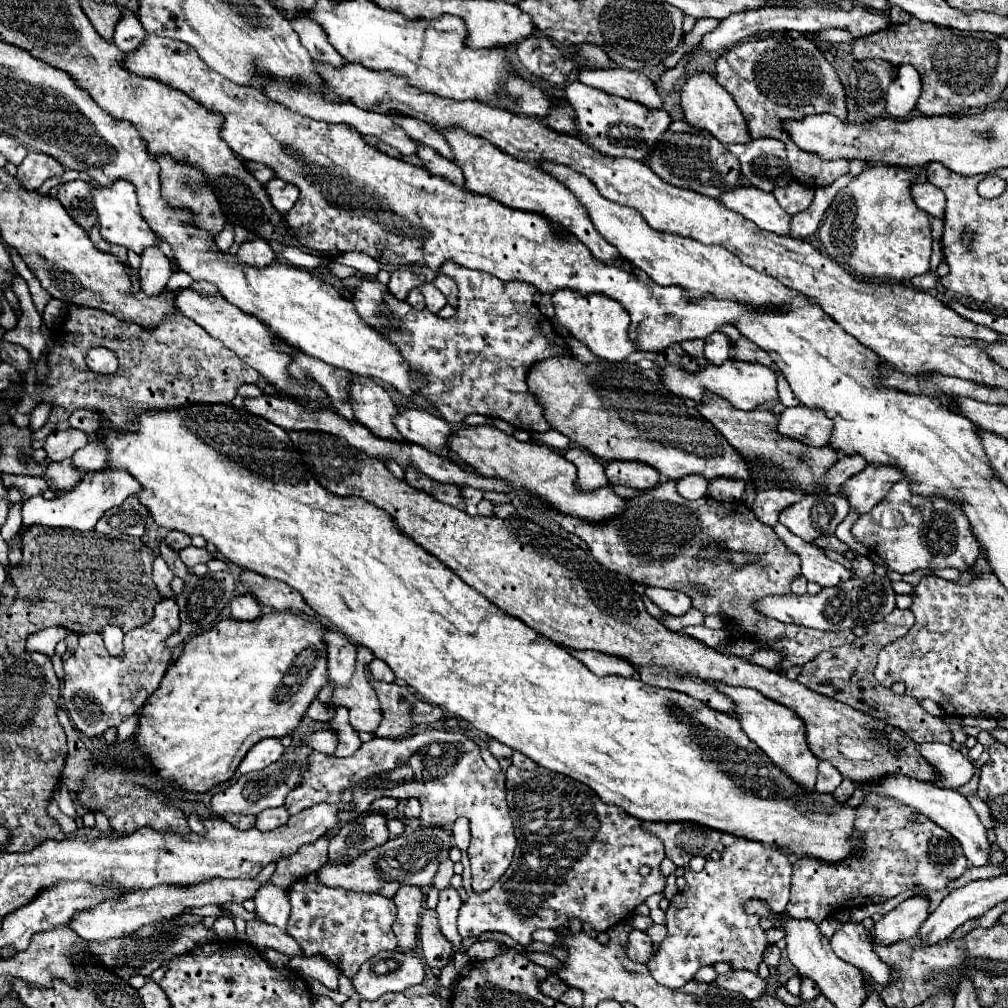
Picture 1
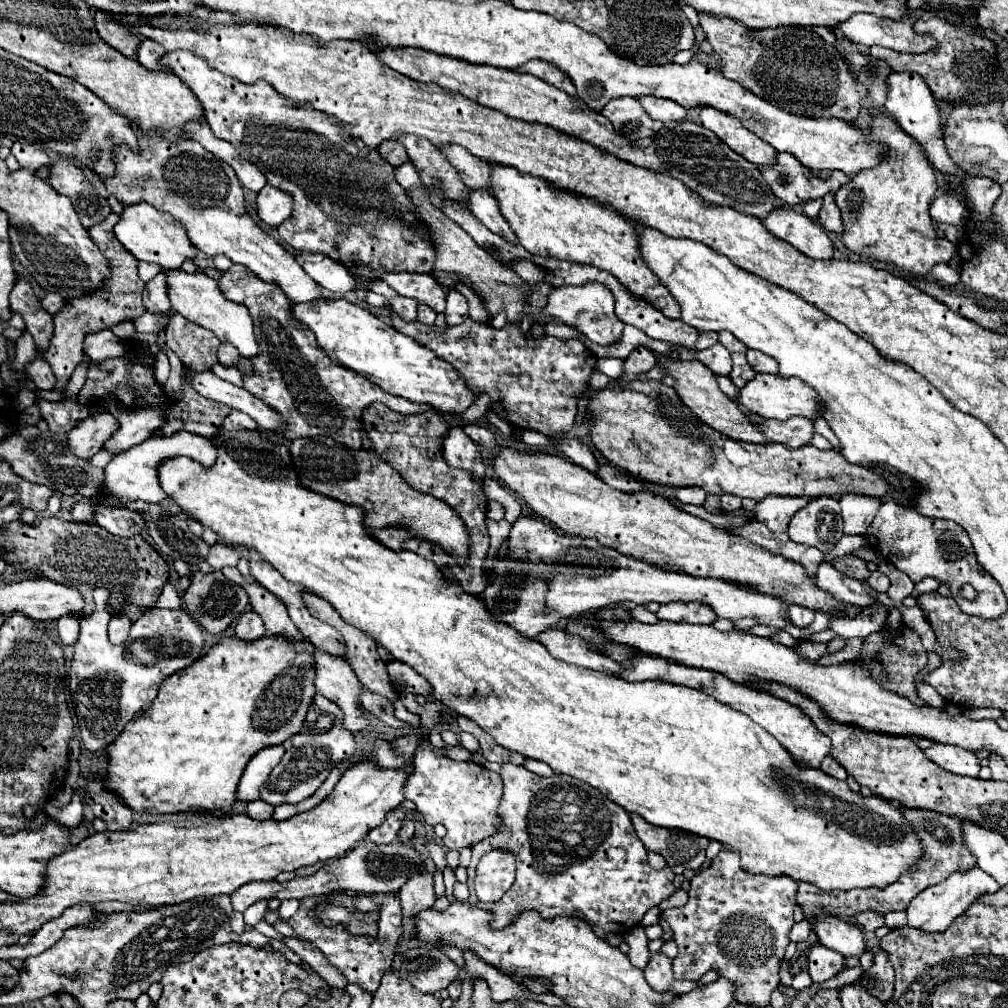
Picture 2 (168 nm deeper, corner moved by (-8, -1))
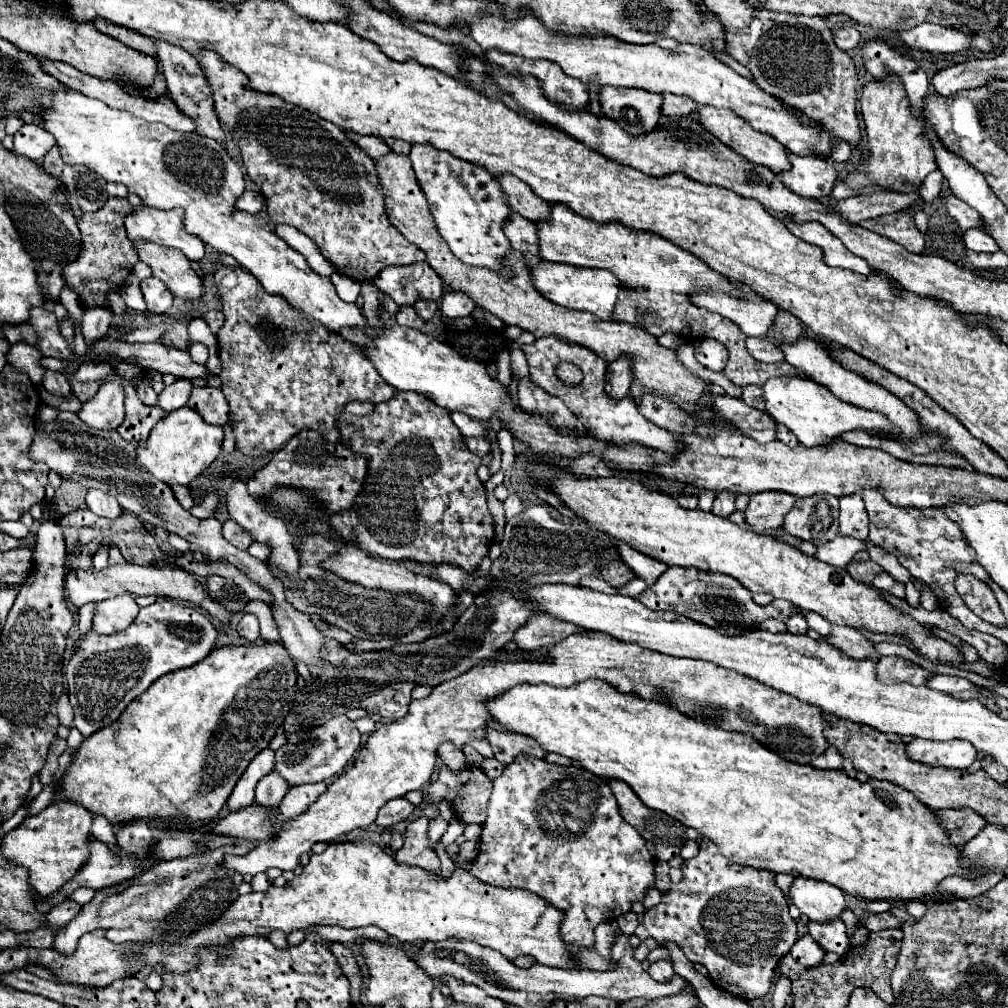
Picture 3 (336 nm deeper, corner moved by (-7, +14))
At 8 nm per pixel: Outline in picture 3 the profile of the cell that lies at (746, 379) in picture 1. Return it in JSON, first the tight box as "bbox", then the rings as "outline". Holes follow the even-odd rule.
{"bbox":[762,378,900,448],"outline":[[[770,378],[762,386],[762,394],[766,400],[768,414],[774,416],[776,422],[784,424],[802,446],[814,448],[814,446],[828,446],[834,440],[838,440],[844,432],[864,430],[874,438],[888,440],[888,438],[900,438],[900,430],[890,424],[880,412],[864,410],[852,404],[846,404],[838,400],[826,386],[816,384],[810,378]]]}

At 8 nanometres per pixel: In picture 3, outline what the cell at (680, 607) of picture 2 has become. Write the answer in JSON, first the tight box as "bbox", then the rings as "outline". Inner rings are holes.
{"bbox":[638,566,800,636],"outline":[[[670,566],[656,580],[656,584],[648,586],[638,596],[638,602],[642,602],[646,608],[652,608],[652,610],[672,610],[680,616],[688,616],[690,620],[696,620],[698,624],[720,628],[720,632],[724,632],[726,636],[736,632],[756,630],[768,618],[778,618],[786,622],[790,616],[800,612],[800,608],[796,608],[794,604],[788,604],[786,600],[772,600],[768,606],[758,606],[752,600],[752,592],[748,592],[740,582],[724,574],[712,574],[712,584],[708,584],[708,574],[704,580],[690,580],[686,576],[686,570],[680,566]]]}

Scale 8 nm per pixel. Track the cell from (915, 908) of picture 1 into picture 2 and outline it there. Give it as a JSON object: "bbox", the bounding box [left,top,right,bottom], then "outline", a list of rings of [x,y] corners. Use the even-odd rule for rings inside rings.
{"bbox":[907,867,999,933],"outline":[[[973,867],[971,871],[965,871],[965,873],[953,873],[949,875],[945,881],[933,885],[933,887],[927,887],[925,891],[921,891],[907,907],[907,925],[909,927],[917,927],[925,933],[937,933],[937,931],[945,931],[951,921],[955,917],[959,917],[981,893],[993,893],[999,889],[999,883],[985,875],[985,871],[981,871],[979,867]]]}

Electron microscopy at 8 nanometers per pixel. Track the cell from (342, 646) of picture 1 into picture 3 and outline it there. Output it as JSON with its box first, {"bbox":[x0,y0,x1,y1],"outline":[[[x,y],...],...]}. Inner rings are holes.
{"bbox":[226,482,298,574],"outline":[[[234,482],[234,484],[228,486],[228,490],[226,490],[226,510],[228,510],[230,518],[236,520],[244,530],[248,530],[258,542],[270,544],[268,560],[274,566],[278,566],[286,574],[292,574],[292,572],[298,570],[298,554],[294,550],[294,536],[290,534],[286,522],[282,518],[274,516],[272,512],[266,512],[262,506],[258,506],[258,502],[248,494],[244,482]]]}

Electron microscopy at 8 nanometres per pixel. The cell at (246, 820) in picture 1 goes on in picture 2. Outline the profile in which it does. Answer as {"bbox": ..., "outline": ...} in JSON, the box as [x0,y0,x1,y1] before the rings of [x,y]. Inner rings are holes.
{"bbox":[247,799,273,821],"outline":[[[257,799],[257,801],[249,801],[249,803],[247,803],[247,815],[253,817],[253,819],[265,821],[265,819],[271,817],[271,813],[273,813],[273,807],[271,807],[269,803],[263,803],[261,799]]]}

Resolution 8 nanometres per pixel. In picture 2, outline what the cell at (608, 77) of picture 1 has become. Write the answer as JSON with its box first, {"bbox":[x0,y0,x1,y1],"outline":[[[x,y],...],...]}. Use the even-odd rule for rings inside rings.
{"bbox":[637,95,687,123],"outline":[[[643,95],[641,99],[637,99],[641,103],[641,107],[645,107],[647,115],[655,121],[661,123],[671,123],[671,121],[681,121],[687,113],[685,107],[673,103],[671,99],[657,99],[655,95]]]}

